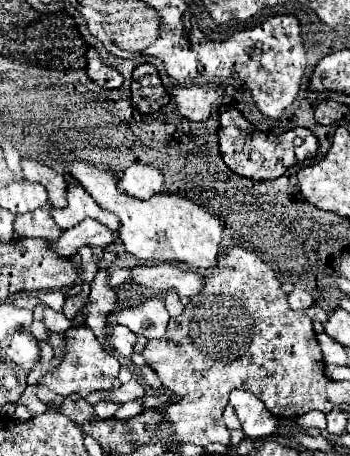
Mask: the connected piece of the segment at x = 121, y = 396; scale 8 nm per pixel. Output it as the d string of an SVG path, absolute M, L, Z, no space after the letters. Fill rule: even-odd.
M129 380L127 384L121 384L121 388L117 390L111 390L111 392L93 392L89 394L89 402L95 404L95 402L117 402L117 404L123 404L123 402L131 402L131 400L137 400L137 398L143 398L145 396L145 390L143 386L137 382L137 380Z

